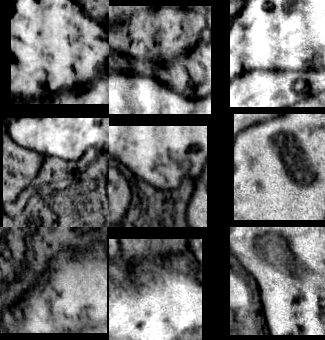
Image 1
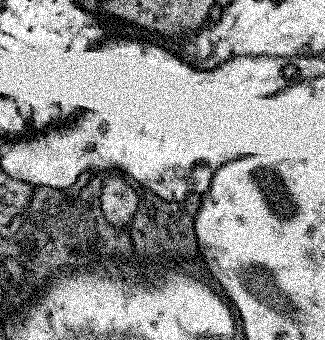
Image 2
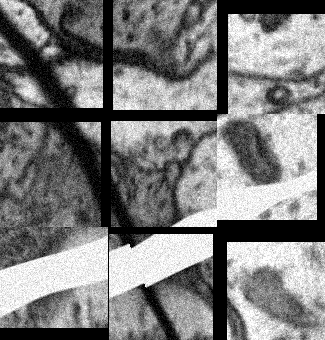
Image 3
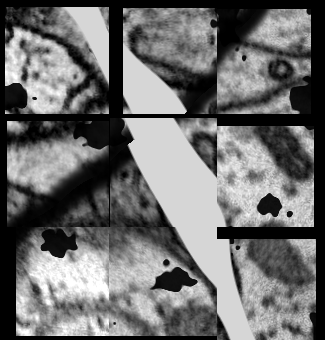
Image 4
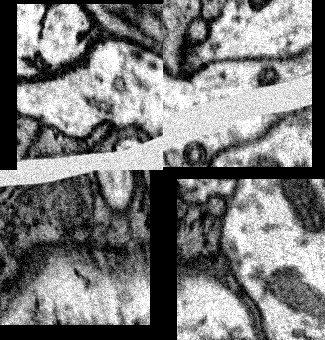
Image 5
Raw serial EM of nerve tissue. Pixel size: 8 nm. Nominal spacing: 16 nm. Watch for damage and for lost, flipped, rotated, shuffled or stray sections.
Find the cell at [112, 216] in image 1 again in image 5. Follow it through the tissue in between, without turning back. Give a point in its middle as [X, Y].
[116, 181]

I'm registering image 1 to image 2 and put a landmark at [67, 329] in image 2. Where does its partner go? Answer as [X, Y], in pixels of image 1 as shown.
[66, 317]

